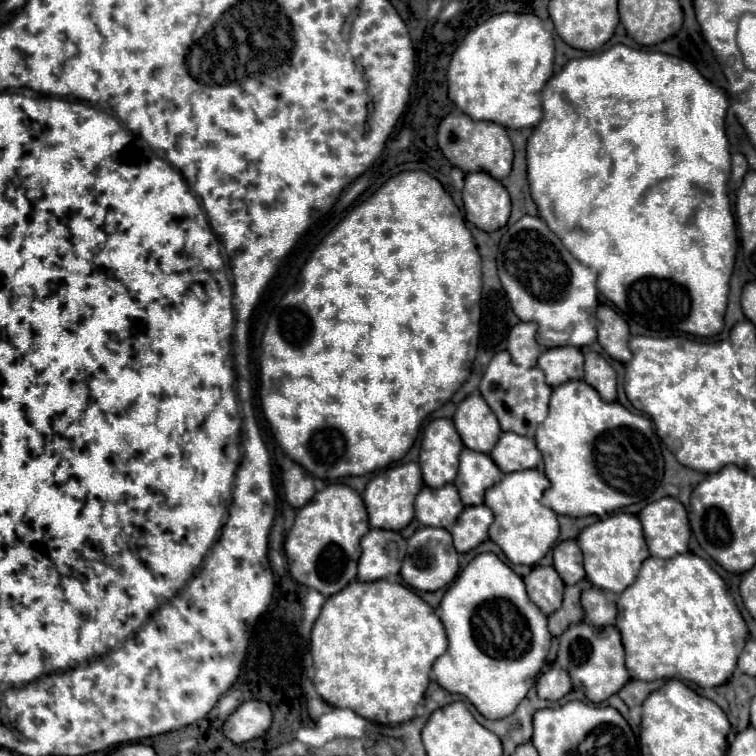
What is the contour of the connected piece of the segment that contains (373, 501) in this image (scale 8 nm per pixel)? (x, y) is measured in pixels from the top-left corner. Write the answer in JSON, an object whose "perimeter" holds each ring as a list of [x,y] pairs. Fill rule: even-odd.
{"perimeter":[[[405,462],[397,464],[391,468],[385,468],[379,472],[365,488],[363,492],[363,502],[369,514],[369,524],[373,528],[387,528],[387,530],[403,530],[411,520],[413,520],[413,500],[423,488],[423,478],[419,472],[417,462]]]}

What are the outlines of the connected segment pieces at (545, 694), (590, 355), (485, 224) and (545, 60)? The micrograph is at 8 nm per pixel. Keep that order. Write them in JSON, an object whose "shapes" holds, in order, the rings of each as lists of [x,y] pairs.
{"shapes":[[[[549,668],[537,680],[539,698],[557,702],[563,696],[567,696],[569,692],[571,692],[571,680],[569,680],[567,672],[563,672],[563,668]]],[[[585,350],[585,382],[591,384],[599,396],[603,396],[603,400],[613,402],[617,398],[615,370],[601,354],[593,350]]],[[[473,172],[465,176],[463,204],[467,220],[475,222],[475,226],[485,232],[503,228],[509,220],[509,192],[499,180],[487,176],[485,172]]],[[[501,12],[475,26],[461,46],[451,55],[451,64],[447,68],[449,98],[459,110],[463,110],[473,120],[489,120],[507,129],[533,128],[543,116],[541,108],[541,90],[553,74],[553,56],[555,42],[553,34],[543,28],[543,22],[535,14],[517,14]]]]}

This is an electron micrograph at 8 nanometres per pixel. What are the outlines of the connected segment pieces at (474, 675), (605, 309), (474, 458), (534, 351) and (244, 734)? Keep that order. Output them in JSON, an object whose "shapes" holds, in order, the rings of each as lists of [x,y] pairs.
{"shapes":[[[[493,552],[477,554],[449,586],[439,604],[439,610],[441,612],[437,614],[445,626],[449,648],[433,664],[435,682],[453,694],[465,696],[479,710],[479,714],[483,714],[489,720],[499,720],[513,714],[517,704],[529,692],[529,688],[533,688],[535,678],[551,646],[547,616],[529,600],[523,578],[517,576],[503,560],[499,560],[497,554]]],[[[607,304],[597,308],[597,334],[603,350],[619,362],[631,360],[629,350],[629,326],[624,317]]],[[[463,448],[459,474],[453,484],[459,488],[459,496],[465,506],[483,504],[485,490],[491,488],[491,484],[497,484],[501,478],[503,472],[497,468],[489,454]]],[[[519,322],[509,332],[509,354],[515,364],[521,368],[533,368],[537,366],[537,358],[541,354],[541,348],[535,340],[537,324],[535,322]]],[[[261,700],[243,702],[223,724],[223,732],[235,744],[263,736],[271,726],[271,708]]]]}

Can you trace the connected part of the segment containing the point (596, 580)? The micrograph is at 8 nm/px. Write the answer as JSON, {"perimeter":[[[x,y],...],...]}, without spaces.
{"perimeter":[[[625,512],[611,514],[609,518],[583,528],[577,538],[577,544],[583,552],[587,580],[595,588],[615,592],[615,594],[621,594],[627,586],[635,582],[635,576],[643,560],[649,556],[645,536],[643,536],[643,526],[639,524],[639,518],[635,514],[625,514]]]}

